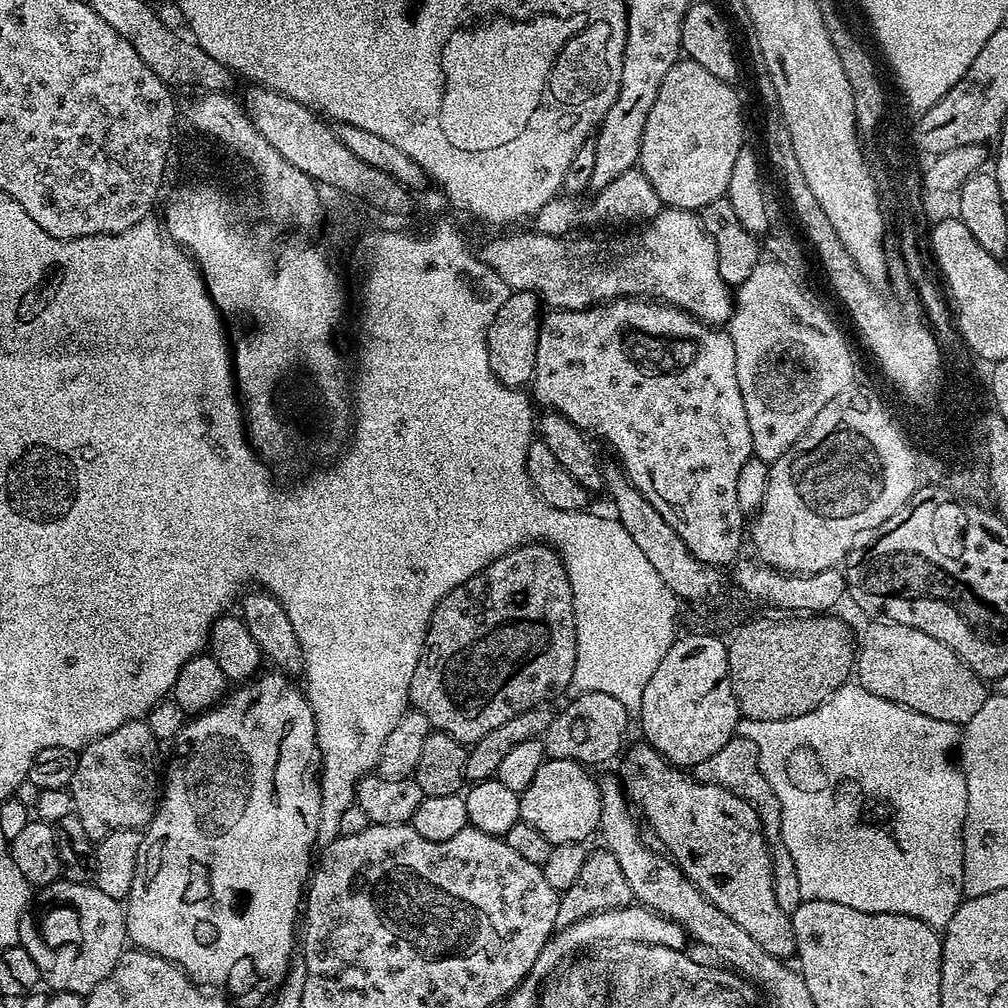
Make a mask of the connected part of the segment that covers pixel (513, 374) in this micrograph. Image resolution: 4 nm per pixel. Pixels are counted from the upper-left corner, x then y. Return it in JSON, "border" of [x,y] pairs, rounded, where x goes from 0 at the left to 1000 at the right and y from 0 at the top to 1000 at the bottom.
{"border":[[[505,289],[502,300],[498,300],[494,312],[490,312],[490,319],[486,319],[484,328],[486,367],[490,367],[490,375],[494,375],[494,379],[507,385],[519,386],[530,371],[538,316],[536,306],[538,307],[538,299],[531,290]]]}

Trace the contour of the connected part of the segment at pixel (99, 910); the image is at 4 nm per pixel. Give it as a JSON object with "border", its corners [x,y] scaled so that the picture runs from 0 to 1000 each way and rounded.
{"border":[[[61,871],[39,882],[41,893],[20,913],[19,939],[34,950],[40,971],[52,984],[72,984],[86,989],[113,962],[128,936],[124,898],[101,887],[94,876],[78,877]]]}

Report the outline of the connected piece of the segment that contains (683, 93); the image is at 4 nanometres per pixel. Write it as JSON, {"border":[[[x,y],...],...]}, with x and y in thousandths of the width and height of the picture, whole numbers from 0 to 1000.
{"border":[[[682,58],[672,60],[665,73],[657,77],[657,85],[653,85],[653,97],[649,97],[645,117],[641,117],[633,164],[645,185],[652,189],[656,203],[693,208],[704,200],[719,197],[724,185],[724,169],[728,169],[728,157],[732,157],[732,149],[740,143],[738,119],[734,116],[734,95],[726,86],[723,80],[708,77],[704,69]]]}

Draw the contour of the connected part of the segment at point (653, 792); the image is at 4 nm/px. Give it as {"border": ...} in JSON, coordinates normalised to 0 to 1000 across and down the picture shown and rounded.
{"border":[[[641,736],[625,742],[616,753],[615,775],[624,797],[659,836],[658,844],[679,864],[679,869],[687,873],[693,885],[705,897],[712,899],[716,907],[728,911],[728,915],[732,915],[732,919],[736,919],[736,923],[740,923],[740,927],[744,927],[744,931],[748,931],[748,935],[752,935],[760,946],[775,950],[789,949],[790,932],[786,911],[776,903],[776,899],[772,899],[770,885],[766,882],[766,847],[758,833],[758,824],[749,801],[726,785],[711,778],[698,778],[678,763],[666,759]]]}

